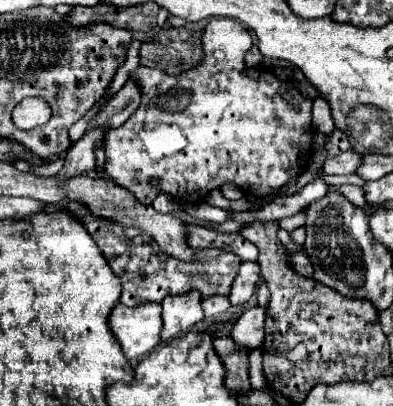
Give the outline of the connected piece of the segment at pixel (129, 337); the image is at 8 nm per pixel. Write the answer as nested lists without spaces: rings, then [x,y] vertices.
[[[115,305],[109,315],[109,327],[127,359],[143,357],[159,343],[159,305],[137,305],[135,309]]]

